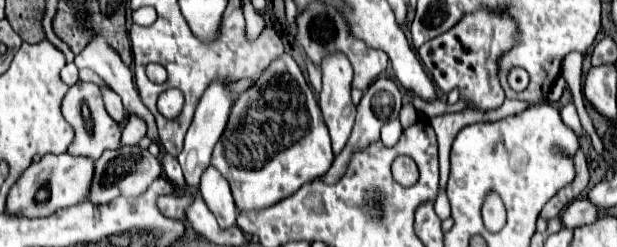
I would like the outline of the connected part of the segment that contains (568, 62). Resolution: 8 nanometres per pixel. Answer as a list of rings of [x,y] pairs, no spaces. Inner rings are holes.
[[[570,52],[564,58],[564,62],[562,62],[562,76],[564,76],[564,80],[568,82],[568,88],[574,94],[574,104],[576,104],[578,116],[582,120],[582,128],[590,134],[592,140],[596,140],[598,138],[596,128],[594,128],[592,118],[588,116],[586,106],[584,106],[584,94],[582,94],[582,54],[580,52]]]

